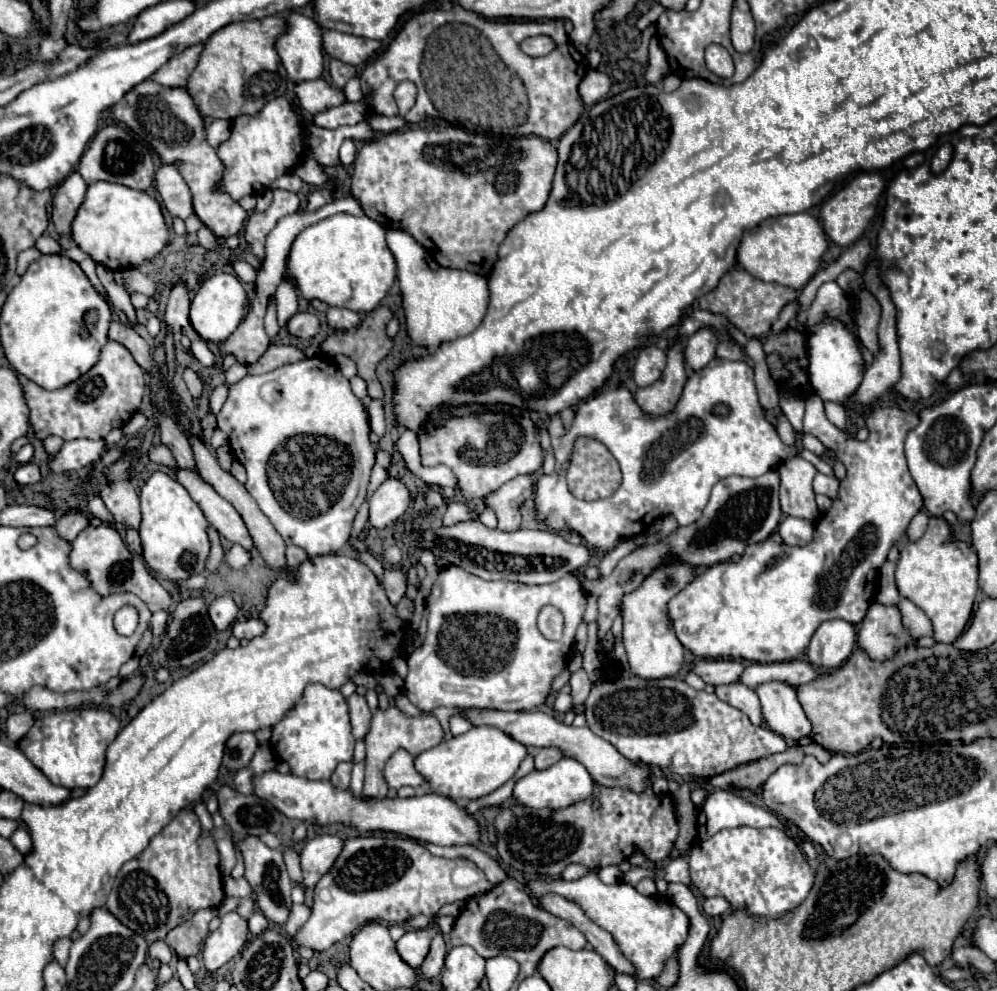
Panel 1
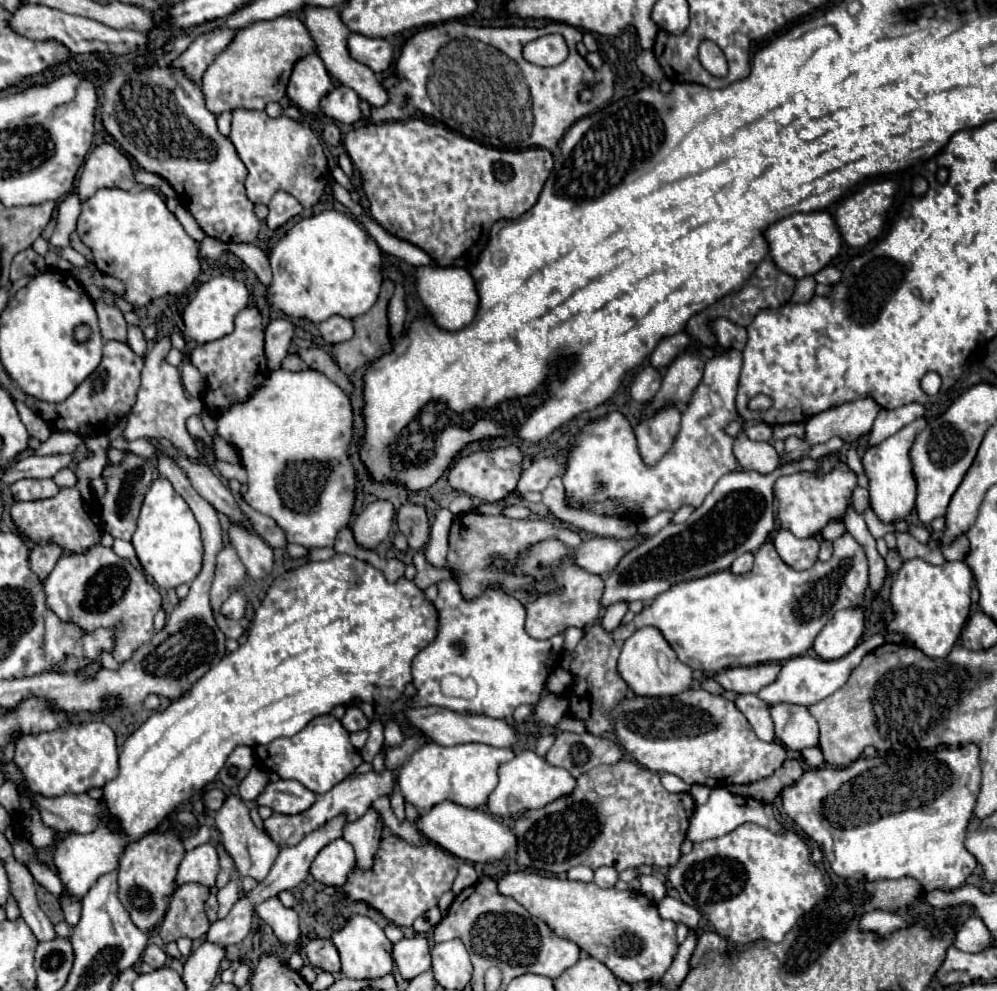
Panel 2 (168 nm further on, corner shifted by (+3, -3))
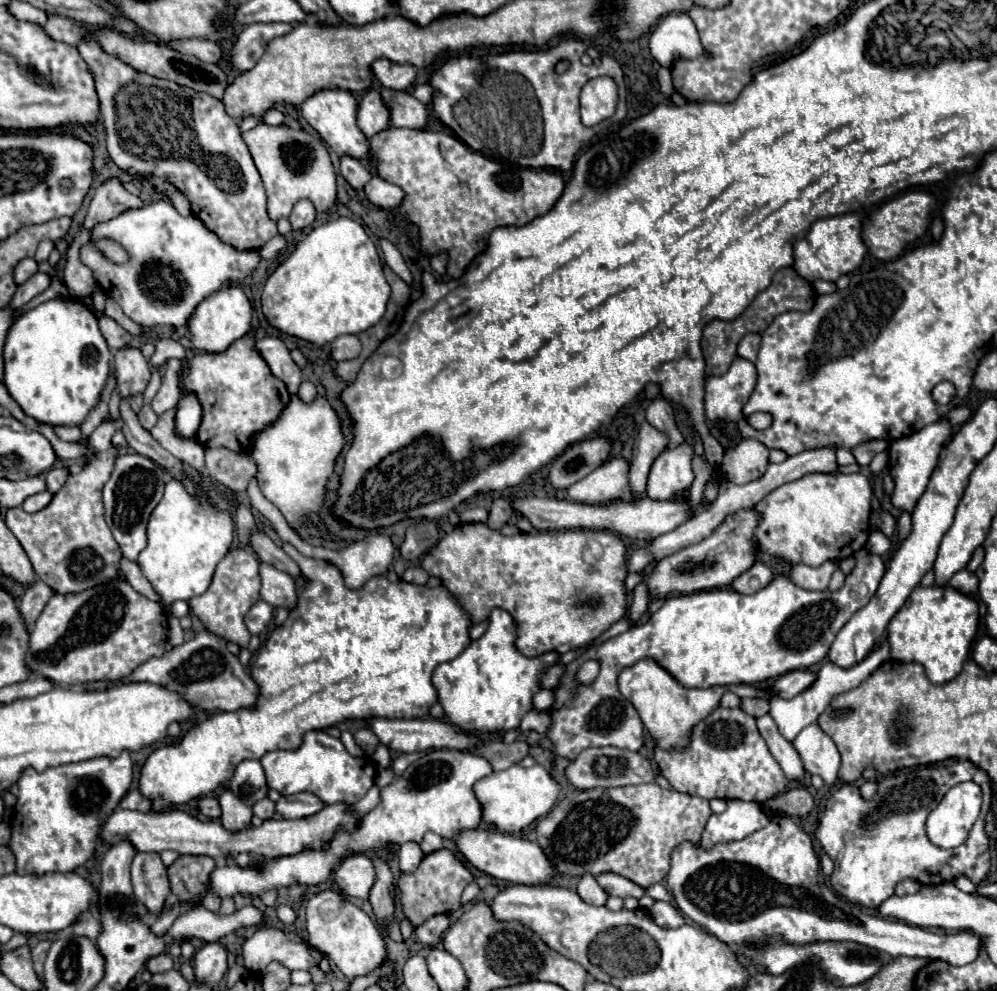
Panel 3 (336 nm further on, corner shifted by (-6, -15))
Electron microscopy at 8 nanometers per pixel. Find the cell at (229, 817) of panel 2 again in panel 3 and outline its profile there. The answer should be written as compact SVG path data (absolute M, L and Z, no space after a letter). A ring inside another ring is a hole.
M222 791L220 797L220 823L228 829L228 831L240 831L250 827L250 819L252 819L252 809L248 805L244 805L240 799L236 799L236 795L232 795L232 791Z

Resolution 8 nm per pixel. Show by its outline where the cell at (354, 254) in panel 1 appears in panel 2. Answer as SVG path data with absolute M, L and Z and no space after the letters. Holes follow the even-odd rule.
M335 209L301 219L271 251L273 285L267 299L289 317L307 317L321 323L331 315L353 319L367 313L377 301L381 275L381 249L369 233L349 215Z

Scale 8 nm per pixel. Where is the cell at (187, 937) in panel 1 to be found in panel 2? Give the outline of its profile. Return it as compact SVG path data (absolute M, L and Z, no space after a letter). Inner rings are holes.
M187 883L179 887L171 899L169 913L159 927L159 935L165 943L177 941L181 937L203 939L209 931L209 919L205 913L205 901L209 889L199 883Z

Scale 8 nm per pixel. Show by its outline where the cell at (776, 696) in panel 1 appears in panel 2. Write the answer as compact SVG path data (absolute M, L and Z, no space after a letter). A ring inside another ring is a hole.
M775 703L769 707L775 723L775 737L791 751L801 751L819 743L819 727L813 715L799 705Z

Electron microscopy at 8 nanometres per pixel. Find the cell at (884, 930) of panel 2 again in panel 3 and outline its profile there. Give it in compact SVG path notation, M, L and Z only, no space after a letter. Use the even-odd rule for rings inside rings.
M774 815L770 817L770 823L766 827L740 841L716 843L712 849L702 849L698 843L680 843L672 851L666 887L674 895L674 901L682 913L686 913L708 933L716 935L720 941L736 947L760 945L762 939L770 935L780 935L784 941L798 945L816 941L856 941L892 957L906 955L930 961L942 959L950 965L966 965L978 957L980 939L974 933L960 931L950 935L938 935L908 925L904 921L868 915L858 905L852 905L846 899L838 897L830 887L818 883L818 869L820 861L812 849L810 835L804 833L792 819L788 819L788 815Z

